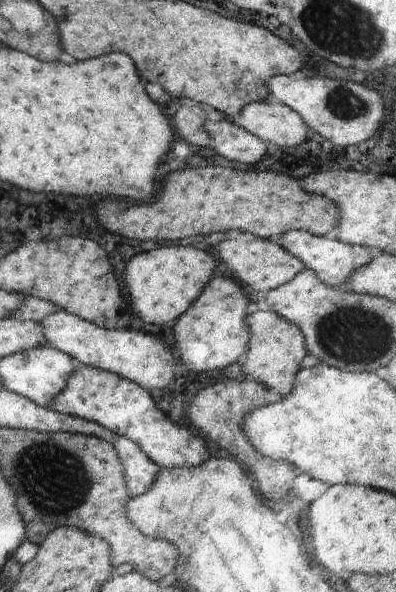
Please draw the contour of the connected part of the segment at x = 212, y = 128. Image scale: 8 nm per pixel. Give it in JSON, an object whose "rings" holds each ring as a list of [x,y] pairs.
{"rings":[[[207,118],[204,129],[208,131],[216,155],[238,163],[254,163],[266,155],[268,144],[250,131],[240,127],[233,118],[212,120]]]}

